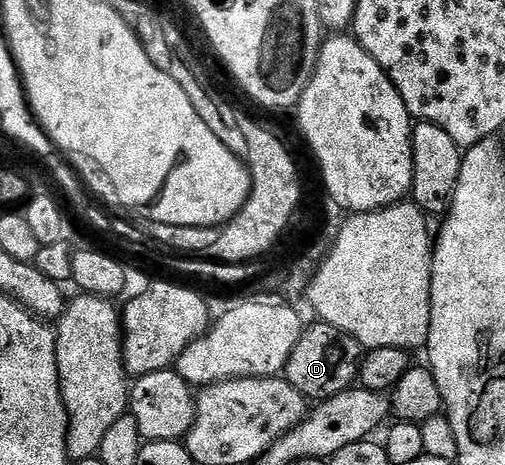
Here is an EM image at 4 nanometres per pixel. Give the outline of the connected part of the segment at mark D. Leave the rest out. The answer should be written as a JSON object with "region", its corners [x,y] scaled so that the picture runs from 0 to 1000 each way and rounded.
{"region":[[[624,688],[618,695],[618,701],[614,695],[602,708],[600,720],[588,731],[588,744],[580,748],[568,774],[564,819],[610,858],[638,860],[697,837],[705,828],[715,746],[703,727],[687,727],[683,733],[681,720],[648,692]]]}

